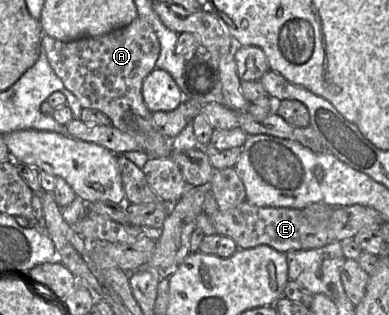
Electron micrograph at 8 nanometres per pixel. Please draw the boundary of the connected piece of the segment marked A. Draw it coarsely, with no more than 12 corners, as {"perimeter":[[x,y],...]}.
{"perimeter":[[146,19],[62,42],[51,68],[150,158],[171,157],[142,98],[158,37]]}

